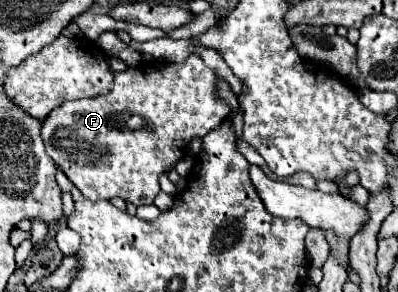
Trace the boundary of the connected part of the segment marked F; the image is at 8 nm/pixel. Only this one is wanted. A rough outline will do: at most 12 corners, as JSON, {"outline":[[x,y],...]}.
{"outline":[[198,56],[114,72],[42,124],[82,196],[152,204],[230,114]]}

